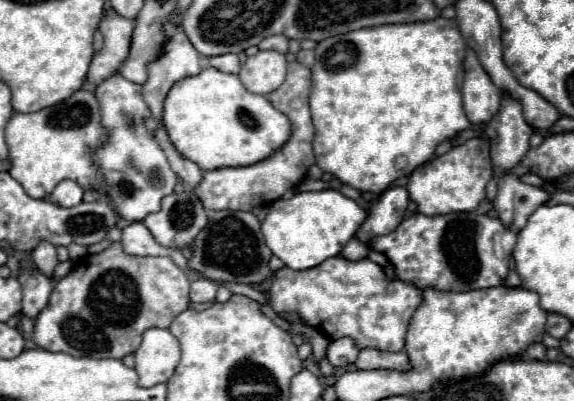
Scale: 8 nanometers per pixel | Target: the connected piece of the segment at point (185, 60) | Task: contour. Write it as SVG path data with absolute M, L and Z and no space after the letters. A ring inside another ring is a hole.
M165 23L165 25L161 27L161 31L163 31L163 37L165 37L165 41L163 41L163 51L161 51L161 55L159 55L155 61L151 61L151 65L147 65L147 75L149 75L149 79L147 79L147 83L143 85L143 99L145 99L145 103L151 107L153 117L157 117L157 119L161 119L163 99L165 99L167 91L171 89L171 85L173 85L175 81L183 79L183 77L197 75L197 73L203 69L203 67L201 67L201 61L199 61L199 53L197 53L195 47L191 45L191 41L187 41L187 35L183 33L181 25L177 25L177 23Z

